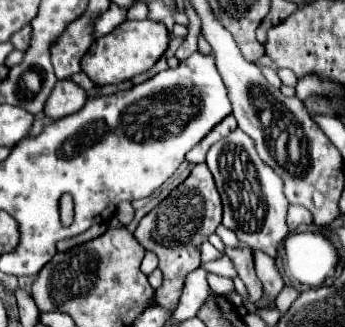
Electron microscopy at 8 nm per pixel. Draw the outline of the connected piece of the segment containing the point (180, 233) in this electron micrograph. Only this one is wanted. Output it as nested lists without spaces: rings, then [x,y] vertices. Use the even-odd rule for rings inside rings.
[[[205,163],[195,165],[191,175],[139,221],[133,235],[147,251],[153,251],[157,255],[159,269],[163,273],[163,283],[155,291],[157,303],[161,307],[171,307],[171,311],[177,309],[187,273],[195,271],[201,263],[199,247],[203,241],[209,239],[211,233],[215,233],[219,223],[221,223],[221,199],[211,179],[211,171]]]

